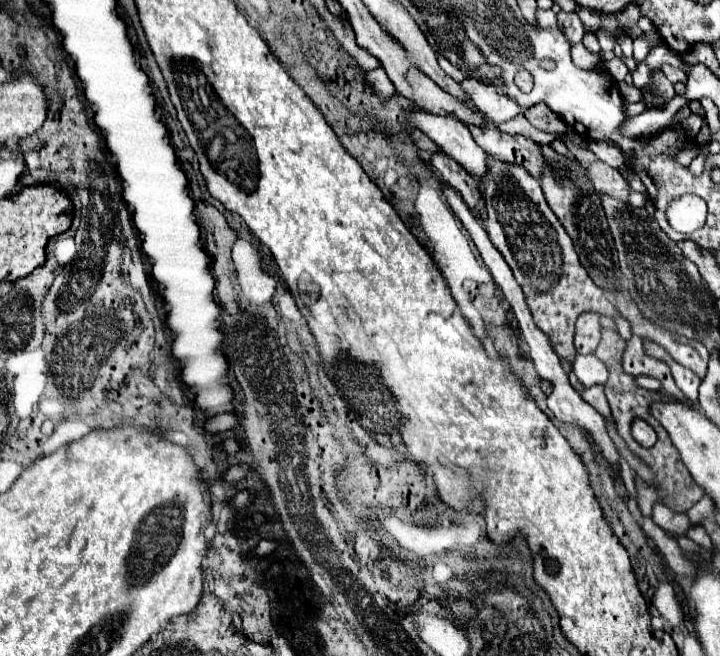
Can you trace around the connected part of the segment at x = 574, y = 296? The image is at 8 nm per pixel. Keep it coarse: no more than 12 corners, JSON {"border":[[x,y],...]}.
{"border":[[487,157],[481,219],[535,325],[573,363],[595,311],[631,323],[581,267],[541,185]]}

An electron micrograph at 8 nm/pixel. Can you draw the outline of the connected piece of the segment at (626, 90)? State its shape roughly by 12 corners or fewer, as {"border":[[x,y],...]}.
{"border":[[625,81],[618,82],[619,91],[629,103],[643,99],[642,91]]}

